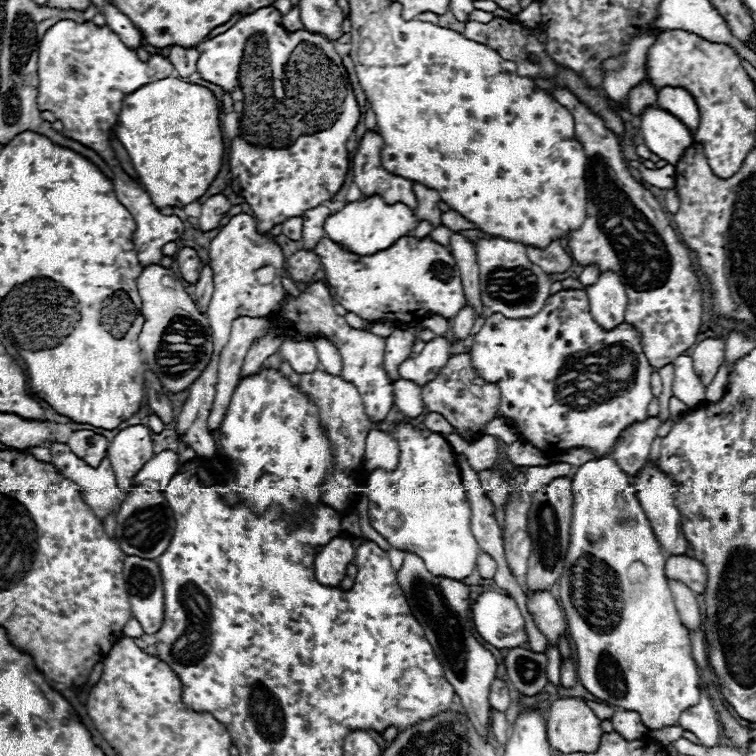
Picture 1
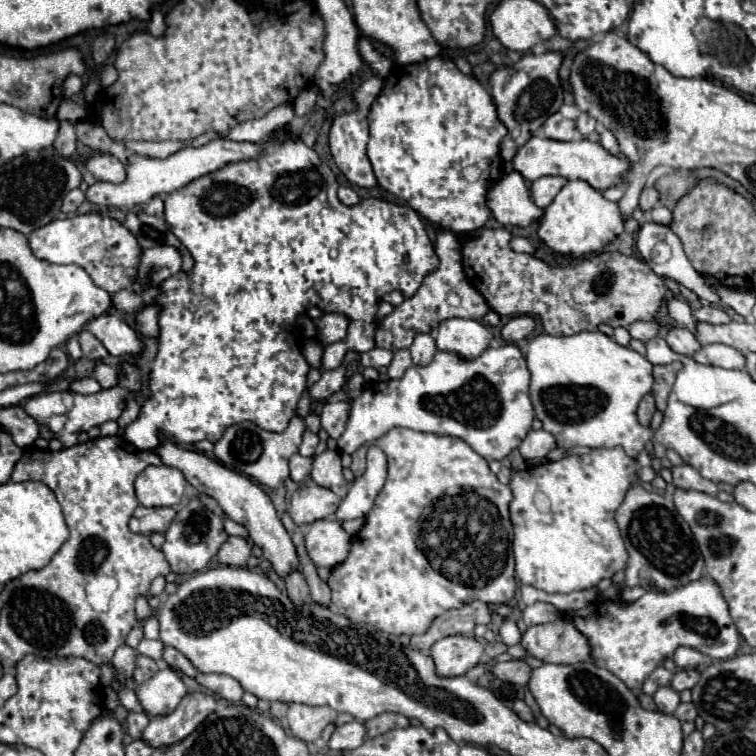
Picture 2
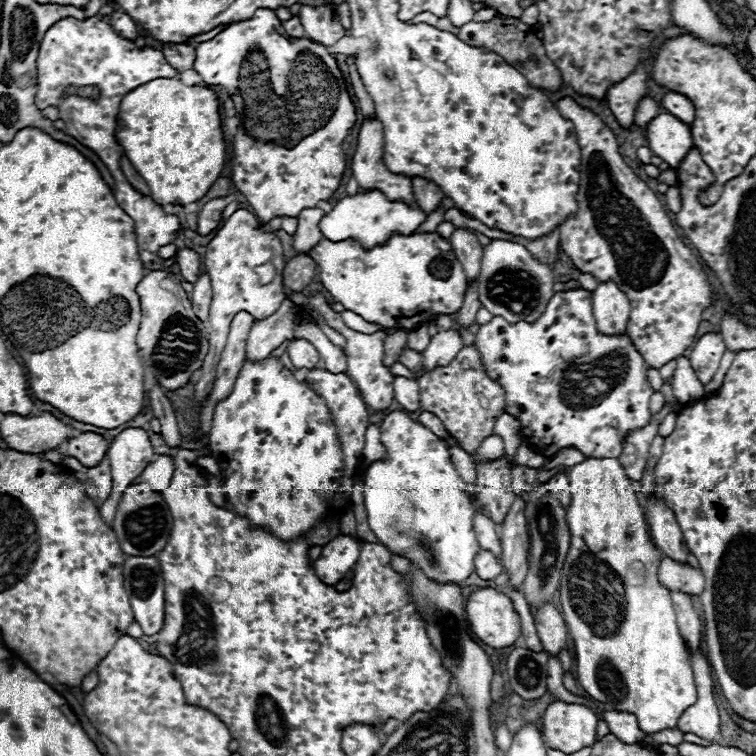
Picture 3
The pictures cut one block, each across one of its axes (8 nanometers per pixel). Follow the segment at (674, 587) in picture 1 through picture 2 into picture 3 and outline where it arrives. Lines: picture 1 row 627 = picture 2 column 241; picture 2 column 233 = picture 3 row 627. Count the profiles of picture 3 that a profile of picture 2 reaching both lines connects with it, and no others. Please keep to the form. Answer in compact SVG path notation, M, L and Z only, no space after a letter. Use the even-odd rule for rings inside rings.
M672 592L672 602L674 602L676 618L678 618L678 630L684 638L690 654L694 654L700 646L700 640L702 640L702 622L698 618L696 610L692 608L688 594Z

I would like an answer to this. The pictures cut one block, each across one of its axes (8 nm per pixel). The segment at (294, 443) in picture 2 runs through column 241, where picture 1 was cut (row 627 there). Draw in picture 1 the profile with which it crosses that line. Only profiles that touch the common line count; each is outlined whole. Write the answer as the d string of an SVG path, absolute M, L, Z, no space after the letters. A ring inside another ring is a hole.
M406 552L402 568L396 572L400 588L404 590L408 604L412 606L412 612L424 626L428 642L432 642L432 648L436 650L436 656L440 658L444 666L444 674L448 682L454 686L456 694L462 700L462 706L470 718L470 724L474 730L486 738L492 726L490 720L490 704L488 704L488 694L490 694L490 684L496 678L496 660L494 656L474 638L474 624L470 620L470 596L468 596L468 586L450 580L450 578L440 578L432 576L426 568L424 562Z

